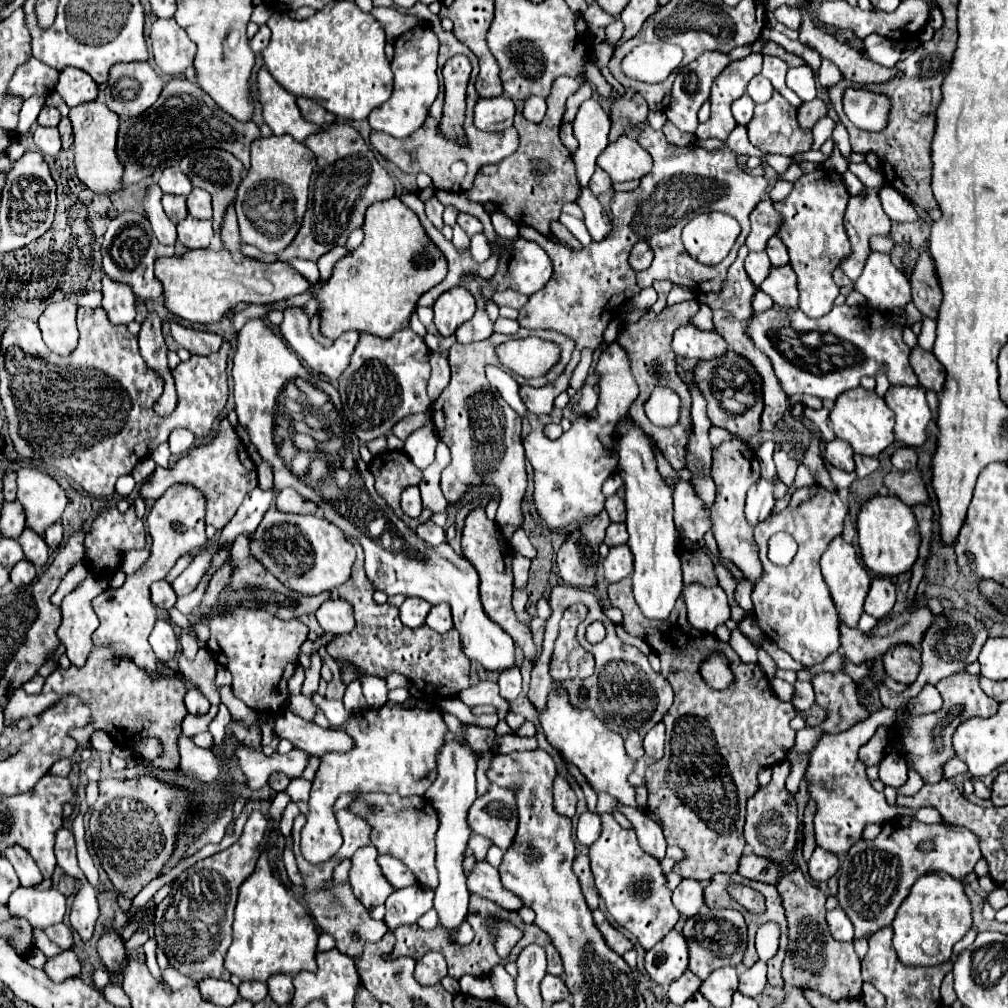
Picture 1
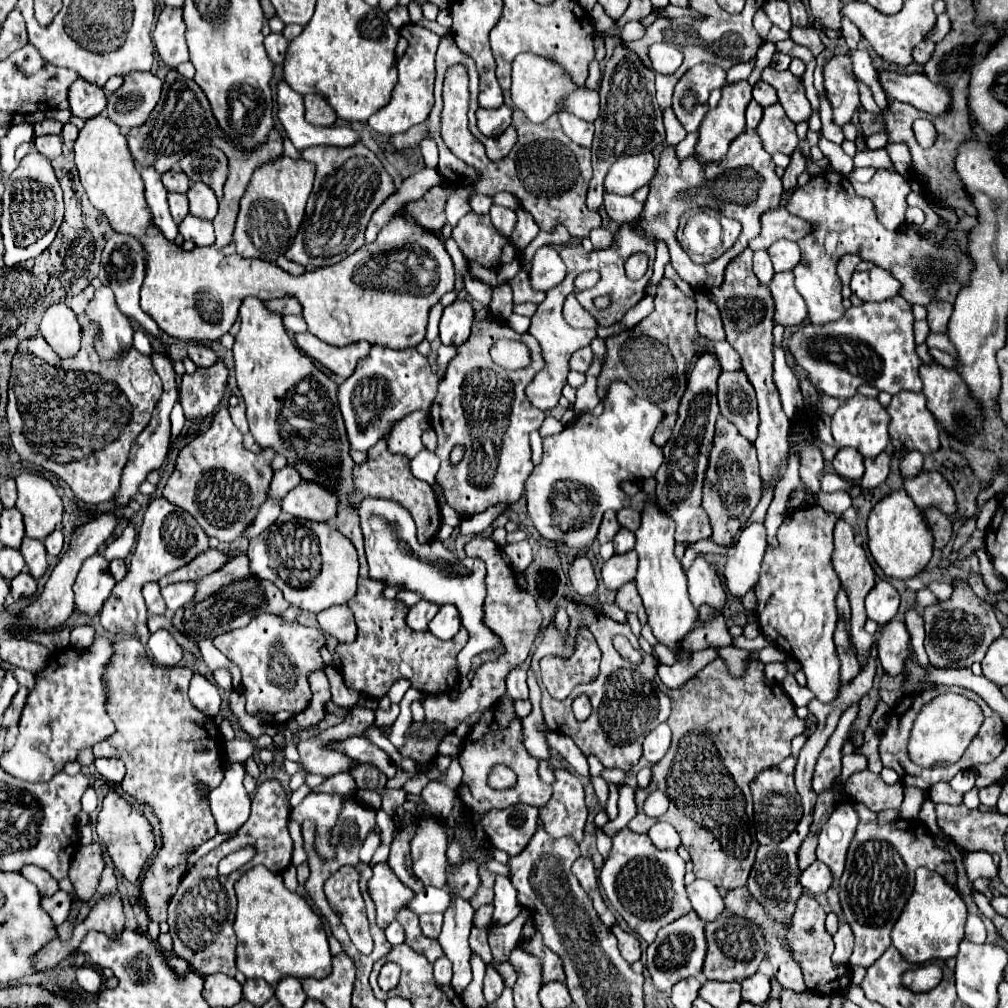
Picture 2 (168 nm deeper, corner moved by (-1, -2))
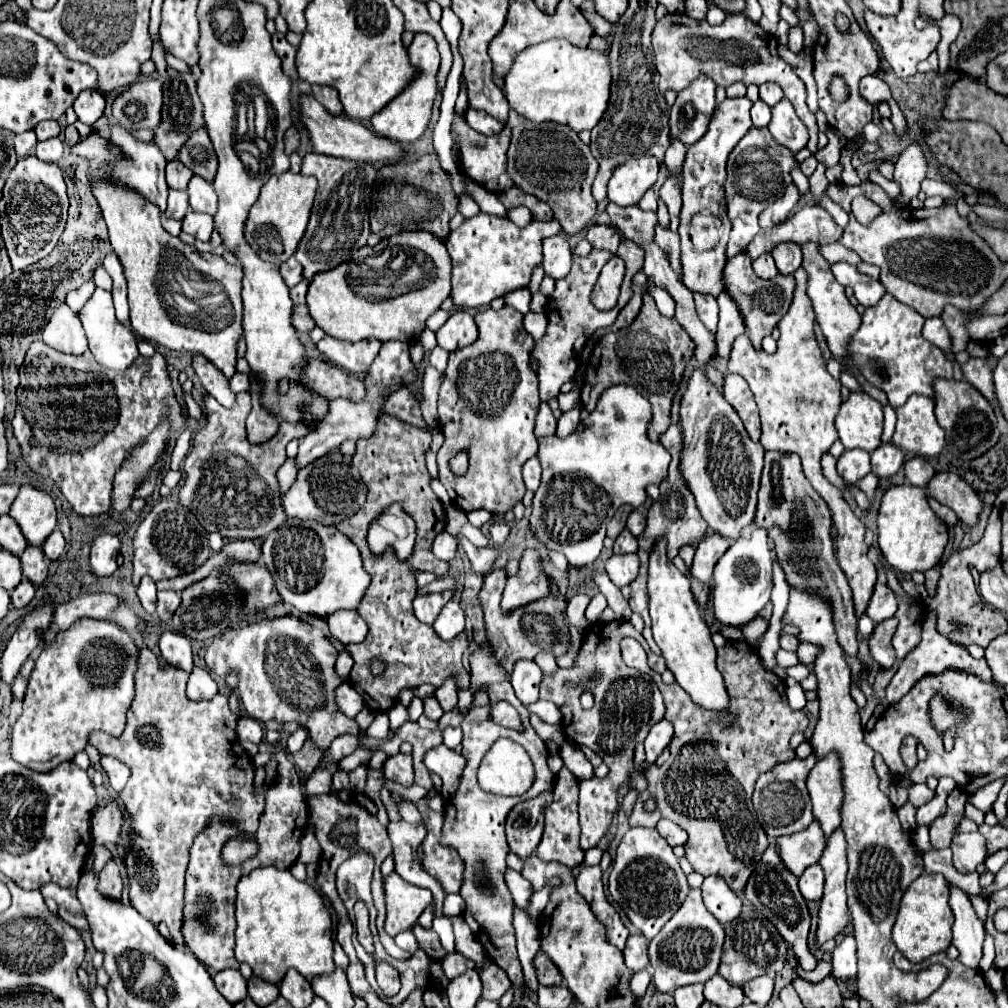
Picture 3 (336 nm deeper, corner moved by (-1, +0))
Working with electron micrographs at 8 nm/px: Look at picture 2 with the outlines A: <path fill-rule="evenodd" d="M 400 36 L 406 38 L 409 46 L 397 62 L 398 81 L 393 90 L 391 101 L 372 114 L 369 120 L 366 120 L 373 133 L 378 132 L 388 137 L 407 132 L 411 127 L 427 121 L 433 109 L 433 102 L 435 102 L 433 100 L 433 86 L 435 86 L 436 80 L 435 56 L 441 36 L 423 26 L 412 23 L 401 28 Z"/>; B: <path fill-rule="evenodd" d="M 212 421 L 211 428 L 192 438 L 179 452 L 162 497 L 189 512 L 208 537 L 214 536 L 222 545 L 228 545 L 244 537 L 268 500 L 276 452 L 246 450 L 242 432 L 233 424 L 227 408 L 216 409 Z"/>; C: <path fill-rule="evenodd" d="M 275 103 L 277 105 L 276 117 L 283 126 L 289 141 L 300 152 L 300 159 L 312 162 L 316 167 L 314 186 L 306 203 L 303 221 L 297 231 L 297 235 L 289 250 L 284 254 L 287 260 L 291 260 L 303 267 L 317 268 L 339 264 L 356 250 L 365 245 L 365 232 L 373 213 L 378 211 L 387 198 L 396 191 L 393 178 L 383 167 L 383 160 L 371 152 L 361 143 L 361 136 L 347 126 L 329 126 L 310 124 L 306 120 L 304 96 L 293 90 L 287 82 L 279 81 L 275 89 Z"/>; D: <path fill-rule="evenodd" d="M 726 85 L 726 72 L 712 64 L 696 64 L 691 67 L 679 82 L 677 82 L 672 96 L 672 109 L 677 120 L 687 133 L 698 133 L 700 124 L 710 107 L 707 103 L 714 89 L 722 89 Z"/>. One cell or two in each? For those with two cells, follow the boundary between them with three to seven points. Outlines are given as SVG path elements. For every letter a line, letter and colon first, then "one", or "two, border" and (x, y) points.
A: one
B: one
C: two, border (360, 143), (358, 142), (347, 147), (317, 145), (307, 147), (300, 153)
D: one

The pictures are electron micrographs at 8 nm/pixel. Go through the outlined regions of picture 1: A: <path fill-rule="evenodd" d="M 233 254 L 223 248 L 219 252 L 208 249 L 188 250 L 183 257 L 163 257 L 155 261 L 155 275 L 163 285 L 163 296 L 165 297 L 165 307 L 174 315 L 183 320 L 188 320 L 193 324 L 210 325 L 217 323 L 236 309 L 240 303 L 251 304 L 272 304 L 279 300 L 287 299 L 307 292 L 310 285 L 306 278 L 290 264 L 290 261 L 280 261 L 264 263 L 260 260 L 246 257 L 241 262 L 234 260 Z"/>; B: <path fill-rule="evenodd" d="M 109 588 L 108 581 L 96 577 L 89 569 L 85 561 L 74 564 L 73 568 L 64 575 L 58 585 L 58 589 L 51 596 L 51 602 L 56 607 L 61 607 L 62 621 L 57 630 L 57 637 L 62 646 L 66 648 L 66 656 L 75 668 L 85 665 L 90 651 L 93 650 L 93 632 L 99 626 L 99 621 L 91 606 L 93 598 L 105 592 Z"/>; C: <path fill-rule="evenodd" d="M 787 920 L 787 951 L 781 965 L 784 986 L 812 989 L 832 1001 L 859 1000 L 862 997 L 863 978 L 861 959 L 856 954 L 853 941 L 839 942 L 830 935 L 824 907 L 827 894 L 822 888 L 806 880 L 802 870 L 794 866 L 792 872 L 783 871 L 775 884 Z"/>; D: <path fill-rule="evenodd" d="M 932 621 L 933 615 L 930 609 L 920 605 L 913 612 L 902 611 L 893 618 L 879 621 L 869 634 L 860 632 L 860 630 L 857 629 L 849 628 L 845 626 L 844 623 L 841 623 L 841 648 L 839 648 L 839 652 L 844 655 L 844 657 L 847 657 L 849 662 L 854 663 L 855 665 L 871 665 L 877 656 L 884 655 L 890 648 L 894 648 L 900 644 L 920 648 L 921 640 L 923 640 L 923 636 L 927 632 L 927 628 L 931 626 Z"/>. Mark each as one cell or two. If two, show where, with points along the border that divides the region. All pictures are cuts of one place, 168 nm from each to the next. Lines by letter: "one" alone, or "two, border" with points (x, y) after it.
A: one
B: two, border (90, 570), (87, 576), (61, 600), (61, 606)
C: one
D: one

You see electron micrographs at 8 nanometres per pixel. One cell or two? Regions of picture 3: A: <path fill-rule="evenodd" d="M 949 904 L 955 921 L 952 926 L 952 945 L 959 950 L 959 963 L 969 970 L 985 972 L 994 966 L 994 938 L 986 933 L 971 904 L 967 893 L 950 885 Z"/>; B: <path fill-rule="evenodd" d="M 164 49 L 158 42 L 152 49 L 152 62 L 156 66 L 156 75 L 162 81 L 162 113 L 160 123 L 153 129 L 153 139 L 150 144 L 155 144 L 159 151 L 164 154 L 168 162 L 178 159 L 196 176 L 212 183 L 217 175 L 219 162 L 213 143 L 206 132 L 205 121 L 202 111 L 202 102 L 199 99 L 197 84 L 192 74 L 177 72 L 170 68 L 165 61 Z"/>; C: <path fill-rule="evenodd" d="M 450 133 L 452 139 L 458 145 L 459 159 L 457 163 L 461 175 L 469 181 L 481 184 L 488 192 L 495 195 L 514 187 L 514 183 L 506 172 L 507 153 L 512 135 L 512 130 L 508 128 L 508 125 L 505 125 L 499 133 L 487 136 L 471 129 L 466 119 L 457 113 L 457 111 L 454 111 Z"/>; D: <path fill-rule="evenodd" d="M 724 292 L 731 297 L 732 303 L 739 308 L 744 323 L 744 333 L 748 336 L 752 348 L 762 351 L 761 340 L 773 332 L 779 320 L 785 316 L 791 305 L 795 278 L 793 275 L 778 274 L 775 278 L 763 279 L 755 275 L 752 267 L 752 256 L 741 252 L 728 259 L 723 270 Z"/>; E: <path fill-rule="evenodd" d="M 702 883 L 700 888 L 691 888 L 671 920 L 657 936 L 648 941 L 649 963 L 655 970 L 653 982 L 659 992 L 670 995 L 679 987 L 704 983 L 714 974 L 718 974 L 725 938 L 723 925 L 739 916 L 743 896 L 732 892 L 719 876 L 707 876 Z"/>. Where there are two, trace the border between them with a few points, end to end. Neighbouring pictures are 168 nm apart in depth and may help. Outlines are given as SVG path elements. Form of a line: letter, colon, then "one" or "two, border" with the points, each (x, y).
A: two, border (986, 933), (983, 937), (981, 946), (982, 956), (979, 961), (981, 971)
B: two, border (205, 129), (200, 127), (189, 136), (180, 148), (177, 155), (178, 158)
C: one
D: one
E: two, border (700, 888), (702, 903), (722, 925)

